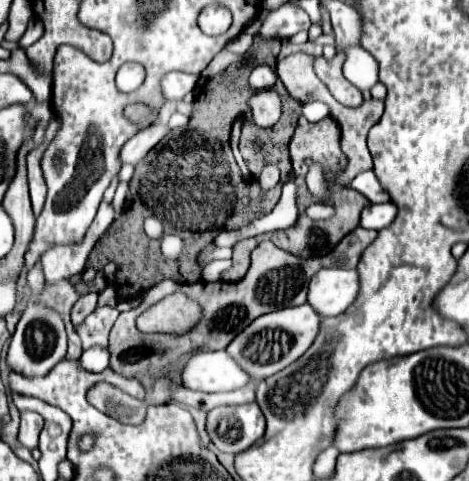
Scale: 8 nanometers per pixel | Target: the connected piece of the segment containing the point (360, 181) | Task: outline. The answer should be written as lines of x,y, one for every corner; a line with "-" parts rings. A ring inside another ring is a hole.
369,170
369,172
361,172
361,176
357,176
351,184
349,184
353,190
361,192
369,202
373,204
379,204
379,202
389,202
389,196
387,192
381,188
379,180
375,178
375,172

